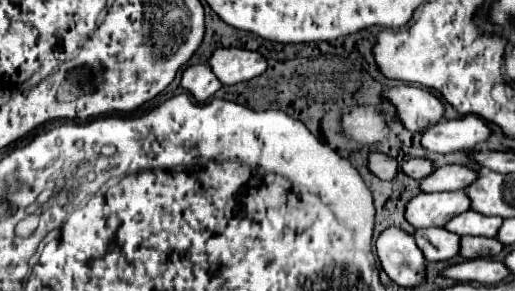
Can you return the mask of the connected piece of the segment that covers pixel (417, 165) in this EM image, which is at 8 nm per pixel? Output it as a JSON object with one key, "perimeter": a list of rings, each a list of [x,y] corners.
{"perimeter":[[[408,159],[406,163],[402,163],[402,171],[406,175],[410,175],[412,179],[420,181],[420,179],[428,177],[434,171],[434,165],[428,159]]]}

